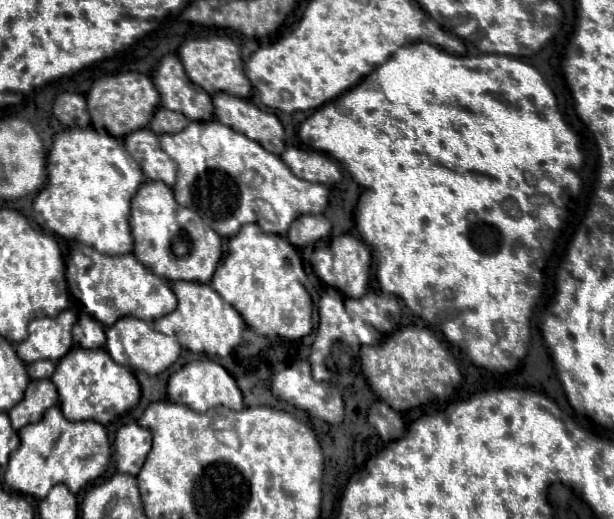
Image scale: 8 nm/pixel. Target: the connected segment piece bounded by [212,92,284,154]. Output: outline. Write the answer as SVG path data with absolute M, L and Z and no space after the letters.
M224 92L212 96L214 118L232 130L256 140L274 154L284 152L284 128L276 114L264 112L244 98L236 98Z

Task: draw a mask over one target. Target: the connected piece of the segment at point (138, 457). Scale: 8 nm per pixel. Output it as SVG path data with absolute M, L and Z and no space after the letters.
M124 424L116 432L114 440L114 460L118 472L128 472L136 476L146 462L152 448L152 434L140 424Z

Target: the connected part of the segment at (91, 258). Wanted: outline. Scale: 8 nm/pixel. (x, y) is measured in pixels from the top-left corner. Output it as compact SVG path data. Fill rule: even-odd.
M74 242L70 259L66 261L66 280L70 294L82 304L86 314L102 326L112 326L120 316L136 316L152 322L176 310L176 296L170 282L144 268L134 254L106 256L90 246Z

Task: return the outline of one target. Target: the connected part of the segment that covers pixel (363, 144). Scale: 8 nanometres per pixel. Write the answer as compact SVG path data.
M416 42L416 44L400 48L382 66L378 66L370 76L366 76L358 86L354 86L346 94L338 96L336 100L332 100L332 102L324 104L320 110L316 110L316 114L310 116L300 126L300 138L302 138L302 142L306 146L310 146L314 150L320 150L320 152L326 152L332 158L336 158L352 174L356 184L360 184L364 188L372 188L372 190L392 184L396 174L398 174L398 170L404 164L404 158L408 154L412 154L412 152L414 154L426 154L432 162L438 162L442 166L462 168L462 170L472 170L472 172L482 172L482 174L488 170L488 166L502 166L502 168L518 166L518 168L524 168L526 164L536 164L536 162L558 162L558 164L564 164L564 166L568 166L572 170L578 170L582 166L582 152L578 148L578 138L568 128L568 124L564 122L564 118L562 118L562 114L558 110L554 92L550 90L550 86L544 82L544 78L540 76L540 72L534 66L530 66L530 64L518 60L518 58L502 56L502 54L458 56L458 54L450 54L450 52L442 50L442 48L436 48L436 46L426 44L426 42Z

